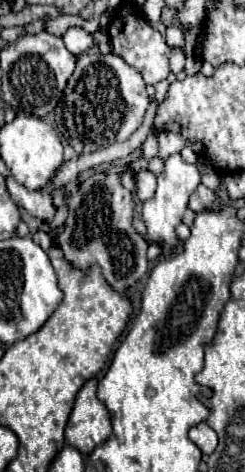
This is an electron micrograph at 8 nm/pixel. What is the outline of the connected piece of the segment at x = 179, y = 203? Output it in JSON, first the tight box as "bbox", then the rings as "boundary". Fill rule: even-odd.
{"bbox":[142,153,200,261],"boundary":[[[180,153],[168,157],[168,159],[164,161],[164,171],[158,175],[158,189],[156,189],[156,195],[154,195],[152,201],[146,201],[146,203],[142,205],[142,219],[144,219],[146,227],[148,227],[148,231],[146,231],[146,241],[158,241],[158,239],[160,239],[160,241],[166,243],[166,247],[158,247],[158,245],[150,245],[150,247],[148,247],[148,259],[150,259],[150,261],[156,261],[160,255],[170,253],[174,247],[180,245],[180,241],[178,241],[174,229],[176,229],[176,225],[180,225],[182,215],[184,215],[186,207],[188,207],[188,199],[190,199],[192,191],[198,187],[198,183],[200,183],[200,173],[198,173],[196,165],[186,163],[186,161],[180,157]]]}

